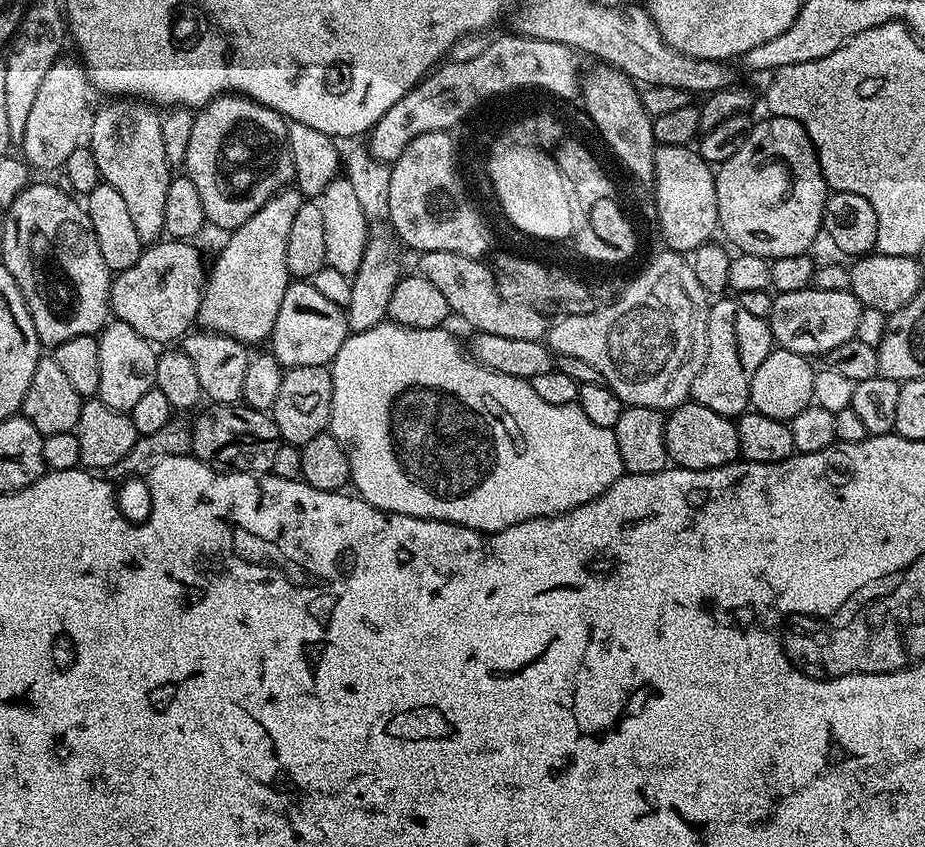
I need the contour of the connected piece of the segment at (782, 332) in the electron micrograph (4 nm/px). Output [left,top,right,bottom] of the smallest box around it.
[768,286,864,357]

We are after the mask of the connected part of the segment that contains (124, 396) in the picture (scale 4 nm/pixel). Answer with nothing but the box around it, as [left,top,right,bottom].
[98,319,157,413]

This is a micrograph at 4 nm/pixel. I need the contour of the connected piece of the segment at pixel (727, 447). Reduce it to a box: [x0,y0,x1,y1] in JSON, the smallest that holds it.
[664,402,741,470]

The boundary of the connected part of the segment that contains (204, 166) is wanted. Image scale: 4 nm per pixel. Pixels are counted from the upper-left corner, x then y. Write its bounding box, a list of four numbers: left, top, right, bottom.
[182,94,295,230]

